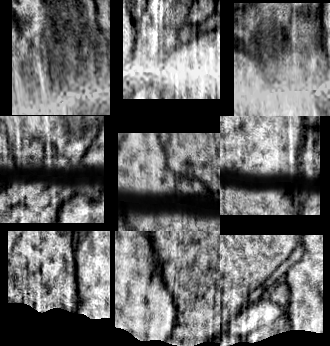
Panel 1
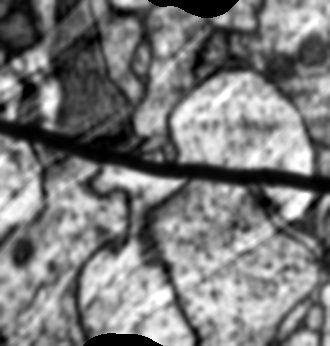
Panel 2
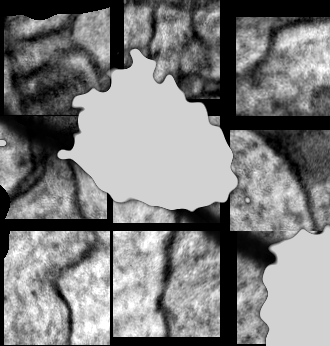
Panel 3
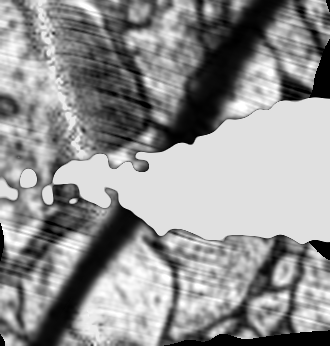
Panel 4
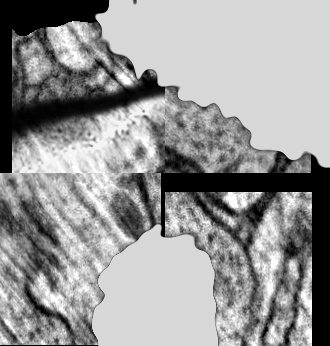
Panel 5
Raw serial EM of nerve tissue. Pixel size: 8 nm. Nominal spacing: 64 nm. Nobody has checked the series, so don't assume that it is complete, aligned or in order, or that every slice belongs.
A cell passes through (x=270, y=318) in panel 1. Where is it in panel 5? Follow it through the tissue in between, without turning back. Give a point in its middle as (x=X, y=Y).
(x=276, y=332)

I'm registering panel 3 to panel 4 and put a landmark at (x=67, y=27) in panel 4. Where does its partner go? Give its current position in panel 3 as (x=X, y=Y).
(x=63, y=89)

